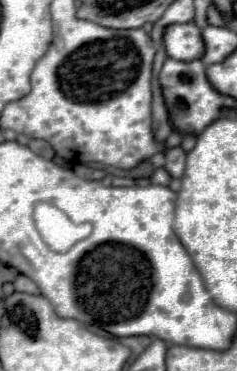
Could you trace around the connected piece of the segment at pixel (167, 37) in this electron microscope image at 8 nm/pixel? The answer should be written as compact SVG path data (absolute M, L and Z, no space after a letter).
M189 21L189 23L175 23L165 29L163 35L167 57L177 61L195 61L205 55L205 41L201 37L201 29Z

